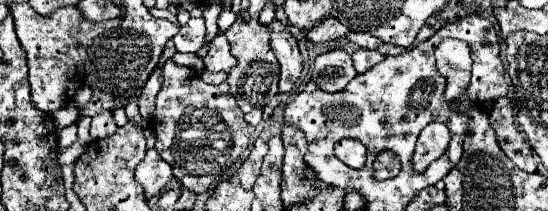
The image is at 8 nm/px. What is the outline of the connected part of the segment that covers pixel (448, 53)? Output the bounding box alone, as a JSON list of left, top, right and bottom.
[434,39,472,111]

